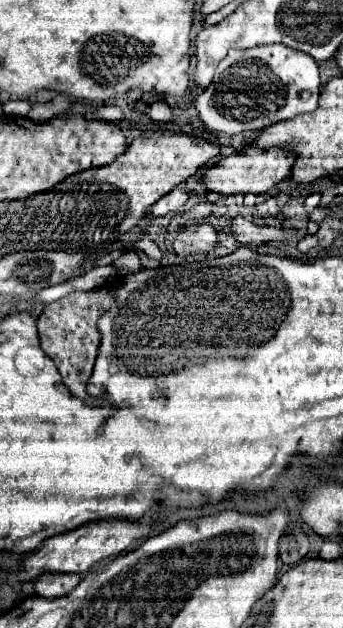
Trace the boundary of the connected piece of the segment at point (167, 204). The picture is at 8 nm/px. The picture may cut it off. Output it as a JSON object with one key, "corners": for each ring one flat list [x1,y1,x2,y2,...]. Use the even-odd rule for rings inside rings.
{"corners":[[179,185,177,189,173,189,171,193,167,193,165,197,161,197,153,207,151,207,151,211,149,211,149,215,151,217,163,217,163,215,167,215,167,213,175,213,175,211,179,211,181,207,183,207,183,203,187,201,187,191,183,189,183,185]]}

